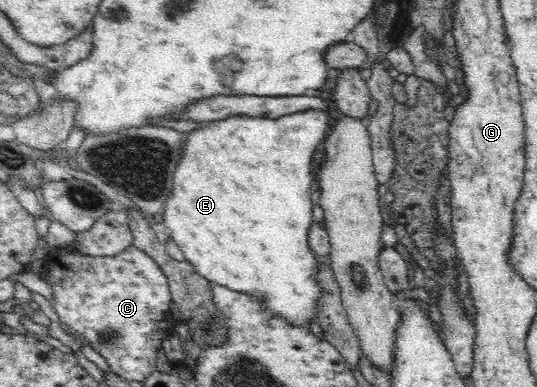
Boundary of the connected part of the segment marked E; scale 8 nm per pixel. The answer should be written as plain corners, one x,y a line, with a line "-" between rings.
314,110
314,119
316,119
316,123
318,123
318,135
314,135
314,137
304,137
306,133
300,133
300,129
296,127
296,129
292,129
292,127
288,127
288,125
294,125
294,121
292,123
288,123
288,116
279,117
278,119
274,119
270,116
250,116
246,114
242,115
233,115
228,116
226,119
223,120
216,120
213,122
209,122
210,125
204,125
204,127
196,128
195,130
190,131
187,133
188,137
190,139
187,139
185,143
188,143
186,145
186,155
188,155
188,159
190,161
186,161
186,163
182,163
182,165
177,165
176,169
174,170
174,177
173,177
173,188
171,191
171,194
168,196
168,199
165,201
165,208
162,211
163,214
163,225
166,227
166,230
171,236
171,239
174,240
174,243
178,245
178,247
183,251
184,255
188,257
188,261
196,267
196,272
200,271
204,277
208,279
208,281
214,281
214,283
227,287
228,289
232,289
232,291
238,291
243,294
252,294
254,297
260,298
262,301
263,309
270,310
271,313
274,313
276,317
282,317
286,318
287,324
294,325
294,327
298,327
300,325
303,325
306,321
309,321
310,319
317,319
318,316
317,313
317,301
318,297
320,297
320,288
318,287
318,284
316,284
316,281
314,280
314,276
316,275
317,268
316,265
320,258
312,251
312,248
309,244
308,235
310,233
310,227
312,227
312,219
313,219
313,213
312,213
312,185
314,185
314,175
312,175
312,157
314,157
314,153
317,150
318,146
322,141
324,140
324,137
326,137
326,133
328,133
328,116
325,110

